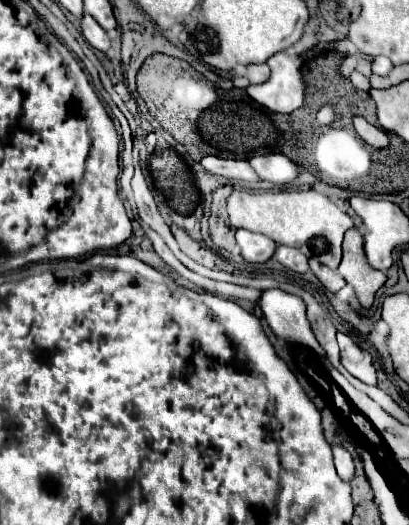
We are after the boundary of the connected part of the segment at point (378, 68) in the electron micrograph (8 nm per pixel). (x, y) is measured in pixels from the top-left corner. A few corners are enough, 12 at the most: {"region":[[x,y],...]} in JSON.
{"region":[[375,57],[373,73],[385,75],[393,69],[389,57]]}

